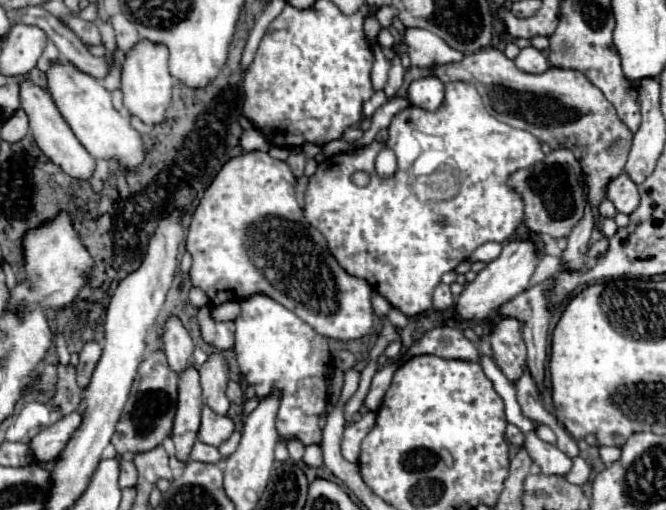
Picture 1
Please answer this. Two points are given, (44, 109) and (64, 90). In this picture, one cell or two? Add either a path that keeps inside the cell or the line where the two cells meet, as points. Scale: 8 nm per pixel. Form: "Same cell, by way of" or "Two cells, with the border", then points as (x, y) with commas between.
Two cells, with the border (47, 90), (56, 108), (60, 111), (62, 118), (64, 118), (72, 132), (74, 132), (74, 136), (78, 138), (80, 144), (96, 160)

